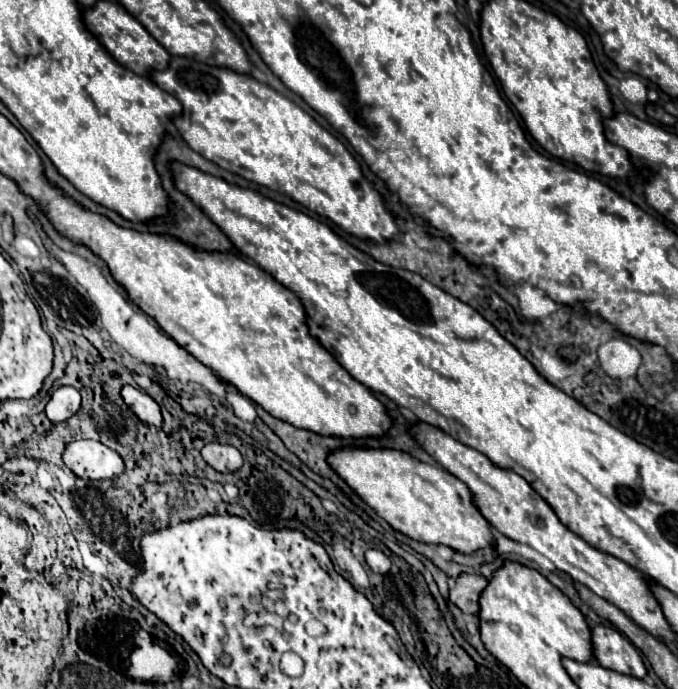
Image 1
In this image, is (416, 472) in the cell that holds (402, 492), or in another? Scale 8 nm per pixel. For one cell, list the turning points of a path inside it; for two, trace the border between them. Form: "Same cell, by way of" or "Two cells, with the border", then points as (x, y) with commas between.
Same cell, by way of (409, 481)

